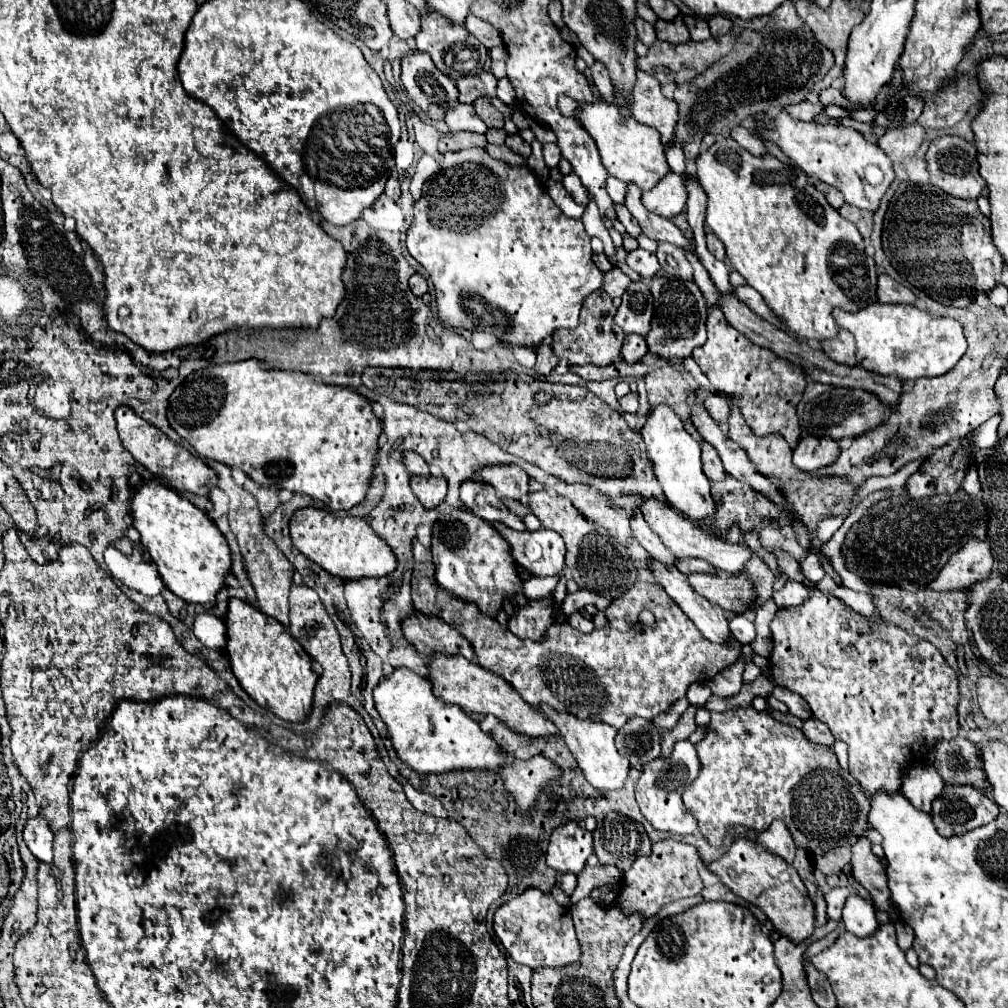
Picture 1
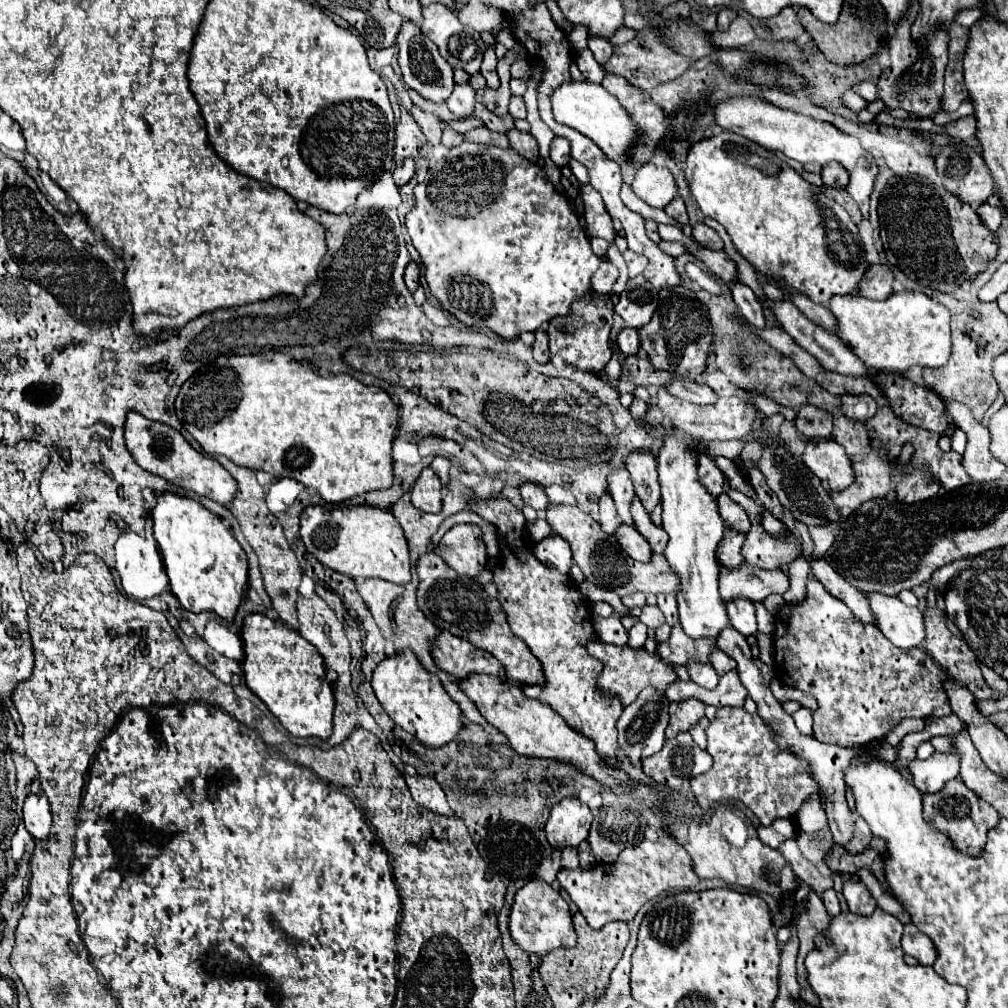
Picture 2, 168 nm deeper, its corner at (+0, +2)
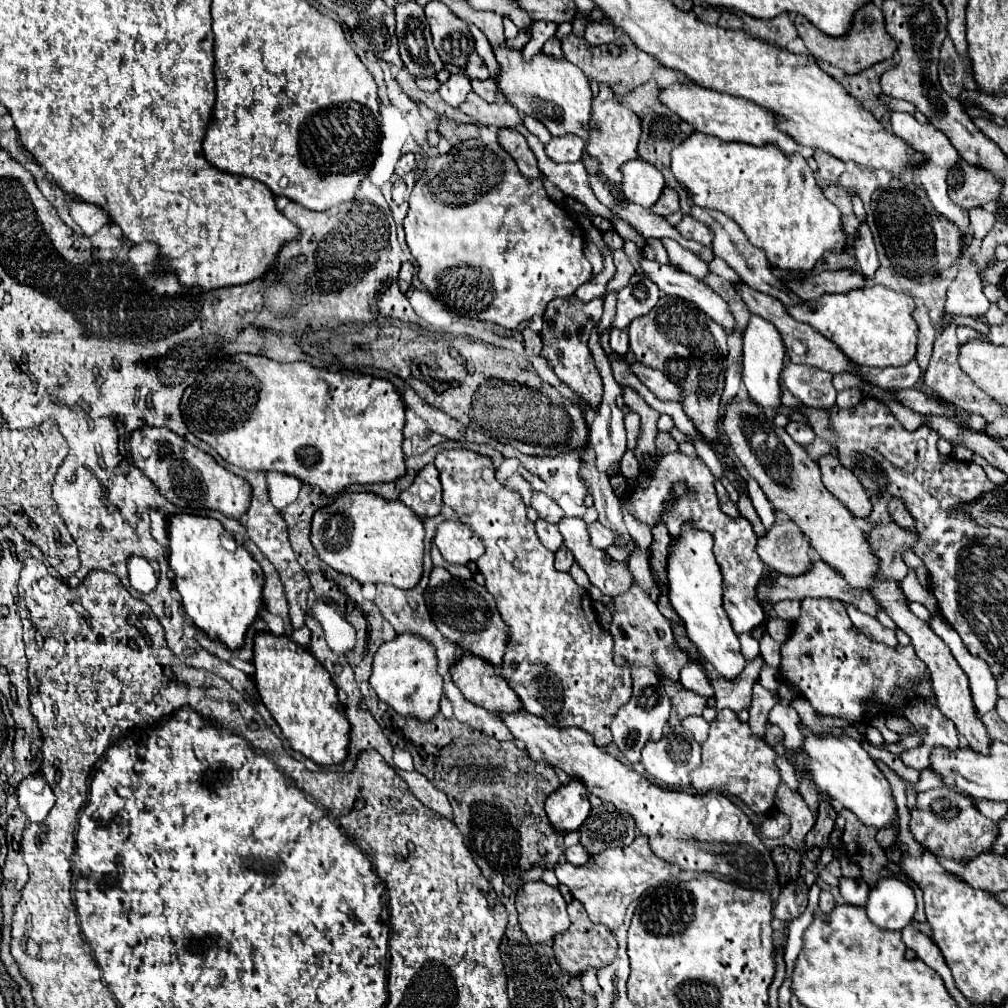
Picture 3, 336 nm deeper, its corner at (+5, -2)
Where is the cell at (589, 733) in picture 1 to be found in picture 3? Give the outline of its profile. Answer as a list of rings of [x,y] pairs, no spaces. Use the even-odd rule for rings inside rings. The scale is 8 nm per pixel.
[[[451,449],[437,453],[435,467],[443,487],[443,503],[449,505],[457,519],[481,537],[485,545],[477,567],[485,577],[487,591],[495,597],[503,621],[511,627],[511,639],[499,675],[507,679],[527,713],[539,715],[553,725],[579,727],[595,737],[597,747],[605,749],[611,743],[609,725],[619,707],[631,697],[631,675],[629,669],[613,663],[613,637],[597,623],[589,593],[579,587],[569,573],[559,573],[553,567],[553,553],[539,543],[533,523],[525,517],[525,503],[517,493],[511,493],[495,481],[495,471],[487,457],[467,449]]]

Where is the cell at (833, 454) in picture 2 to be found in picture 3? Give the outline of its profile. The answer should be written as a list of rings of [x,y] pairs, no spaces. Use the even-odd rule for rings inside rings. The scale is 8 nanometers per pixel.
[[[825,455],[817,463],[829,493],[833,493],[853,515],[867,517],[871,511],[871,503],[859,479],[847,467],[843,467],[835,455]]]

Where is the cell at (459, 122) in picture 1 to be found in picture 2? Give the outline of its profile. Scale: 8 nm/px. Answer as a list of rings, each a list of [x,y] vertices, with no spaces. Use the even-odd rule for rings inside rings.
[[[456,83],[454,85],[454,91],[452,95],[448,97],[446,105],[448,109],[458,115],[458,117],[466,117],[472,113],[472,107],[474,107],[474,89],[470,83]]]

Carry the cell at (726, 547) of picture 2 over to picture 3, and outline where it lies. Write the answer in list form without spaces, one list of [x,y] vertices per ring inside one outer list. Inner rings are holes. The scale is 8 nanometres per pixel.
[[[681,451],[661,457],[655,471],[653,471],[653,481],[647,487],[647,491],[631,493],[627,499],[627,505],[629,505],[631,513],[639,521],[647,523],[649,527],[653,527],[657,521],[663,521],[667,525],[671,537],[677,537],[681,523],[689,521],[689,519],[693,521],[695,527],[709,531],[715,539],[713,553],[715,553],[717,565],[721,567],[721,573],[723,573],[723,607],[727,611],[727,617],[731,619],[733,631],[737,635],[751,633],[755,627],[761,625],[763,607],[755,597],[755,587],[763,575],[763,561],[755,553],[757,535],[745,517],[731,519],[719,509],[717,493],[713,487],[713,473],[709,471],[709,467],[705,467],[705,463],[701,459],[691,459],[691,457],[683,455]],[[677,481],[687,483],[689,495],[675,501],[673,507],[665,507],[665,501],[671,495],[671,485]]]

